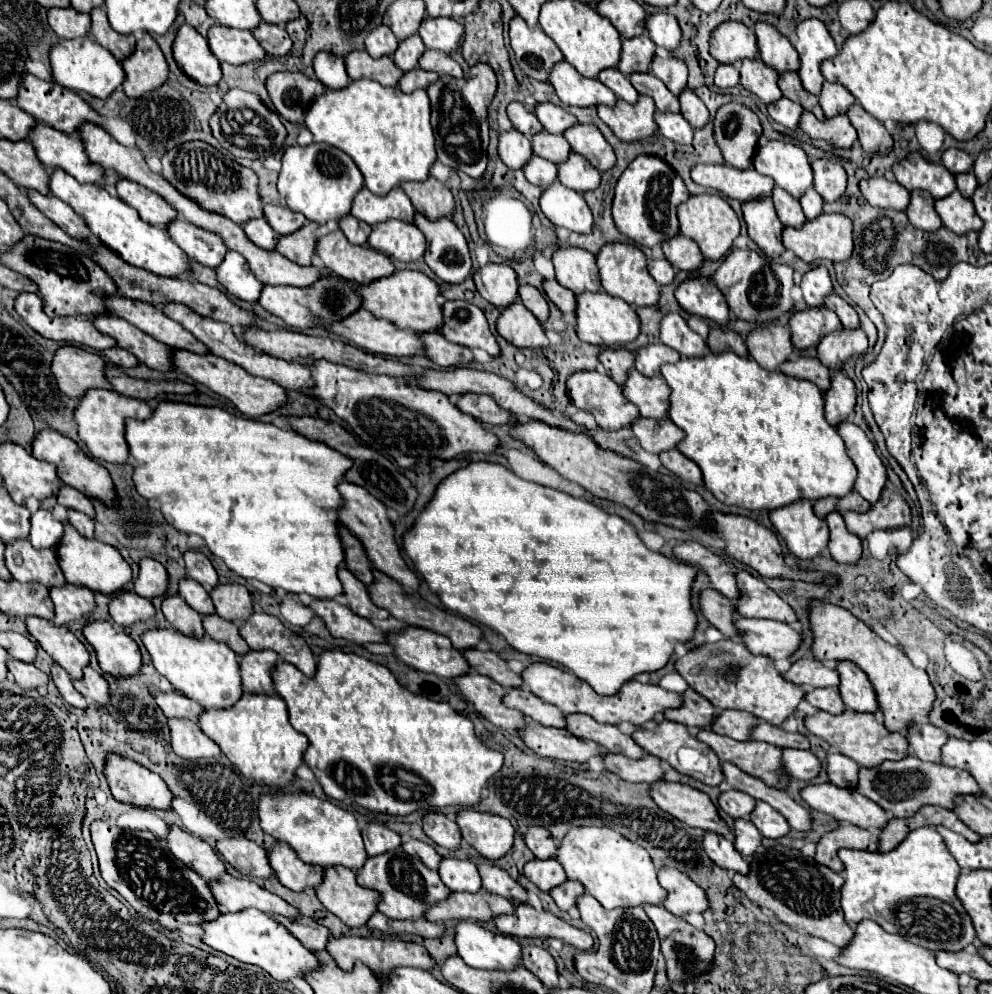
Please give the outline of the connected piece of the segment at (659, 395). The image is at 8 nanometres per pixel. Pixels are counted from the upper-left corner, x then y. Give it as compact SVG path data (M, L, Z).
M632 370L624 384L624 396L634 402L644 418L666 420L668 418L668 386L662 378L646 378Z

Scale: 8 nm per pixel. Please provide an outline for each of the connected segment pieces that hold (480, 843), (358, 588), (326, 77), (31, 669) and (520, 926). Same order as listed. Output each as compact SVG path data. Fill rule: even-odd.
M468 808L458 812L456 822L462 830L462 838L484 858L496 860L510 852L516 830L506 818Z
M338 568L338 578L344 586L344 598L348 602L348 608L354 614L362 618L388 618L388 612L372 604L366 586L352 572L348 572L346 568Z
M318 52L314 58L314 70L318 80L328 88L328 90L340 90L350 84L350 78L344 68L344 58L328 54L328 52Z
M8 658L8 670L12 672L16 684L24 690L36 690L40 686L46 686L50 680L34 664L26 664L26 662L20 662L16 658Z
M516 904L516 914L498 916L496 928L514 938L558 938L582 952L590 952L594 948L594 940L588 932L566 924L550 912L536 912L528 904Z

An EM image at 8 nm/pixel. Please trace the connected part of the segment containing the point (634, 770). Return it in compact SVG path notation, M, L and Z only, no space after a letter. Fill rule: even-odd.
M604 752L604 756L600 756L604 766L614 772L616 776L628 780L628 782L654 782L658 778L664 778L664 770L660 768L660 762L656 756L646 754L640 760L632 760L626 758L622 754L614 754L614 752Z

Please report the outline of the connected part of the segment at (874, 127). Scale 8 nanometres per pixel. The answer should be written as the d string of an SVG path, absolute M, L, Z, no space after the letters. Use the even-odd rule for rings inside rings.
M854 104L848 110L848 118L852 122L852 126L858 132L858 140L862 144L862 148L870 154L890 154L894 148L892 136L888 134L888 130L884 128L884 124L876 122L860 104Z

